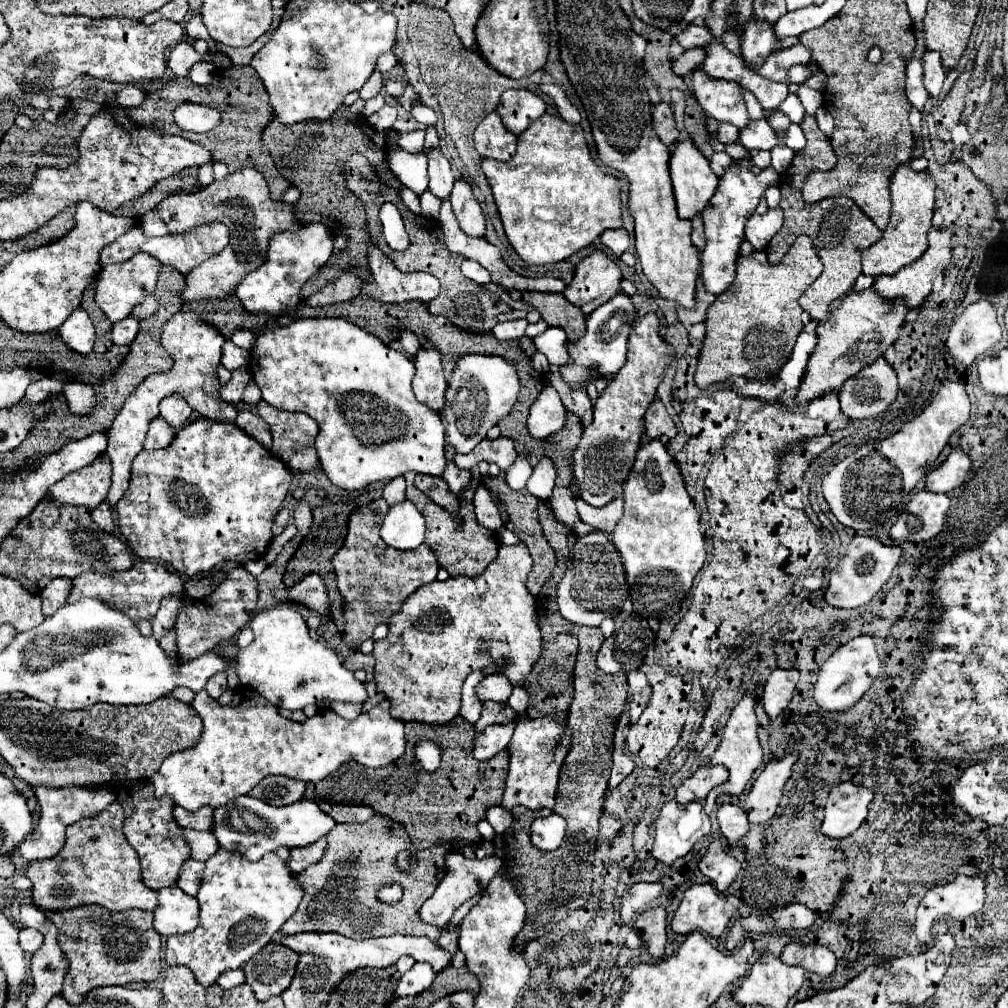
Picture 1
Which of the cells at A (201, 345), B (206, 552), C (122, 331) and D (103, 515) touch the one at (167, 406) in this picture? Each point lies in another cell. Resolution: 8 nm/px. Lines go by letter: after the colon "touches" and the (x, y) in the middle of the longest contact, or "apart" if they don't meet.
A: touches (179, 398)
B: touches (185, 424)
C: apart
D: apart

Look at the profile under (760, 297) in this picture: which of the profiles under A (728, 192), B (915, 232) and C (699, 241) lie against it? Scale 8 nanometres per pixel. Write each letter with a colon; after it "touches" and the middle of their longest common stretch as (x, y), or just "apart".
A: touches (733, 280)
B: apart
C: apart

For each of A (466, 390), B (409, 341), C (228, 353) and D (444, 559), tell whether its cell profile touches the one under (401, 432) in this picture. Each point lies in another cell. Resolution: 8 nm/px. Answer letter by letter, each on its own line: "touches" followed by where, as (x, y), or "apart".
A: touches (444, 432)
B: touches (407, 354)
C: touches (249, 358)
D: touches (410, 471)

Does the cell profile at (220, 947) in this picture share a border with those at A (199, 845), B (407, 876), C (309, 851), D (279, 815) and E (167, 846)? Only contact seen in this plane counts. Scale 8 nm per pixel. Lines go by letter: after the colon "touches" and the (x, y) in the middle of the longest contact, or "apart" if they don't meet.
A: touches (213, 855)
B: touches (299, 902)
C: touches (290, 868)
D: touches (245, 856)
E: apart

